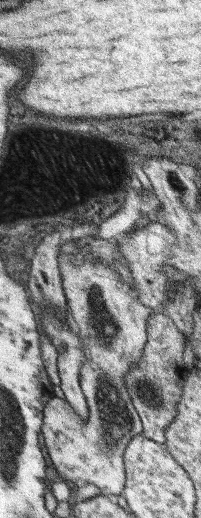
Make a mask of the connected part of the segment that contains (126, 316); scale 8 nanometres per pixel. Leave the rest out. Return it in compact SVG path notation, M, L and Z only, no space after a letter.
M67 238L61 246L59 256L60 269L63 275L63 286L68 298L69 317L83 341L87 362L81 369L81 386L91 411L90 420L81 418L66 399L53 396L46 405L46 427L44 427L45 444L51 453L50 460L58 478L69 481L84 481L102 490L102 494L114 498L123 494L127 475L125 457L131 439L144 431L141 414L135 408L129 394L125 377L136 364L141 362L149 343L149 319L155 310L140 300L137 290L124 282L124 277L110 264L101 262L88 255L88 246L78 247L76 241Z

